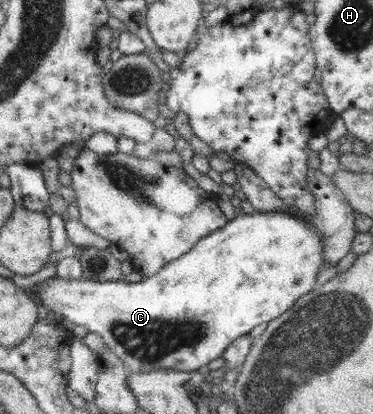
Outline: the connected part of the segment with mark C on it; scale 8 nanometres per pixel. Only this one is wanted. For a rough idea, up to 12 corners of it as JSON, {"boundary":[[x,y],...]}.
{"boundary":[[238,215],[140,282],[30,290],[144,373],[191,373],[313,290],[322,236]]}

